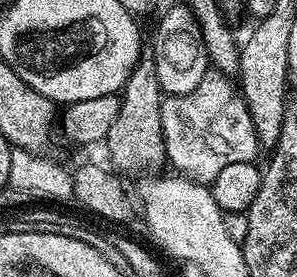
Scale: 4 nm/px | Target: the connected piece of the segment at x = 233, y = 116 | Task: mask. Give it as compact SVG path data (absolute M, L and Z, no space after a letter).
M208 69L205 77L197 84L197 89L184 95L168 95L161 105L161 129L165 141L166 162L172 163L176 172L182 173L197 183L209 185L225 169L225 165L233 165L237 161L252 162L255 154L261 151L259 138L253 129L251 113L247 102L237 90L236 84L220 71Z

